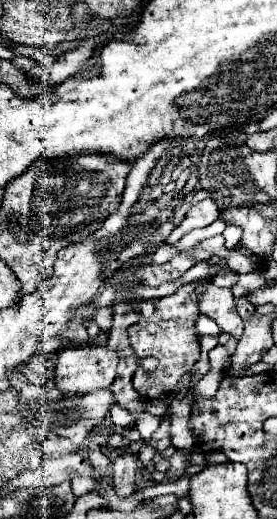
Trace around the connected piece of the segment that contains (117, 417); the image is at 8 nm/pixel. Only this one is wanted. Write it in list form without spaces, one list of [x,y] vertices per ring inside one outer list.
[[[117,404],[111,407],[110,417],[112,419],[113,424],[117,427],[132,428],[135,426],[135,421],[131,417],[130,413],[126,409],[121,408]]]

